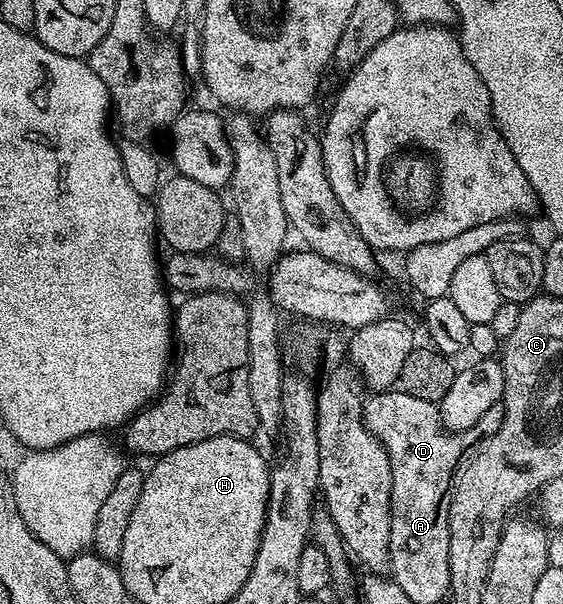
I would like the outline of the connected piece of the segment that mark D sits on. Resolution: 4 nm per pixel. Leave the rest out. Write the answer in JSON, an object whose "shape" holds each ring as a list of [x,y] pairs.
{"shape":[[[391,388],[369,395],[371,398],[361,403],[360,417],[363,426],[377,442],[382,443],[390,461],[390,476],[396,476],[396,496],[400,506],[406,506],[408,500],[414,504],[416,498],[420,504],[438,500],[440,482],[448,476],[448,466],[459,464],[463,456],[477,447],[482,437],[473,430],[447,430],[440,424],[440,410],[428,400],[408,396],[408,392]]]}

